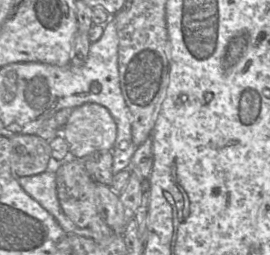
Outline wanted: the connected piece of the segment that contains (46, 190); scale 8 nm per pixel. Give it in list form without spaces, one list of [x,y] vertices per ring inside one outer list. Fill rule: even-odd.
[[[54,167],[41,174],[16,178],[23,190],[46,209],[67,234],[92,237],[89,227],[77,227],[63,212],[57,197]]]

